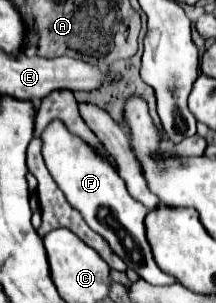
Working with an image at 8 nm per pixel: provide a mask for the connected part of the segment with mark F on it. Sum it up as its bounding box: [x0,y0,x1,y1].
[39,119,177,285]

